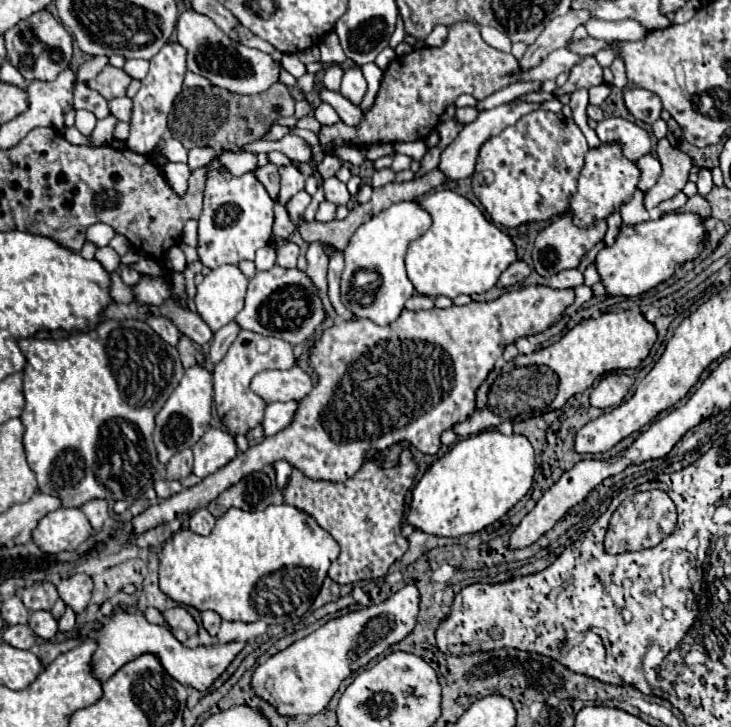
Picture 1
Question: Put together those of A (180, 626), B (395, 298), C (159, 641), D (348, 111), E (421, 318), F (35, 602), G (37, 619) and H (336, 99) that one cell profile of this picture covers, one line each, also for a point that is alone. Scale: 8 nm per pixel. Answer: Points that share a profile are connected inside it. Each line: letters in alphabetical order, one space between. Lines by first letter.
A
B
C
D H
E
F
G

